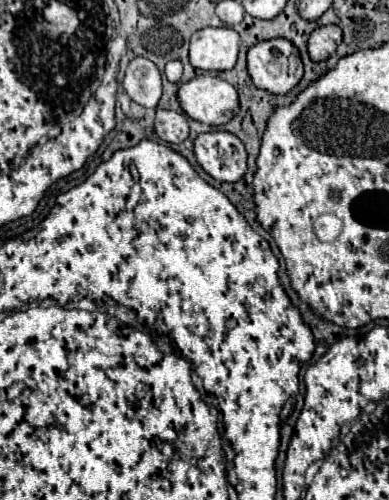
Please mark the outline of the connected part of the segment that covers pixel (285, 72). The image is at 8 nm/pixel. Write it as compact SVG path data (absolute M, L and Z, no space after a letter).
M286 38L254 44L248 50L248 74L256 88L270 94L288 94L304 74L298 48Z

